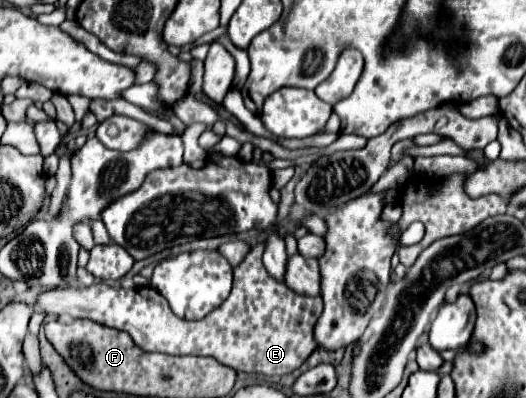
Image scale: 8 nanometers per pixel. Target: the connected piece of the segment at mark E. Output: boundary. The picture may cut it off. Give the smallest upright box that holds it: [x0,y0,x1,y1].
[35,241,323,375]

